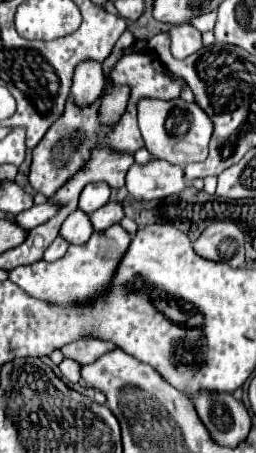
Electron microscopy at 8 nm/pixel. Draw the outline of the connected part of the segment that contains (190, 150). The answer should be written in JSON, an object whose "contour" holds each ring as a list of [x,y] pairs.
{"contour":[[[141,99],[137,111],[139,111],[139,129],[145,141],[145,149],[153,153],[157,159],[183,167],[207,159],[209,139],[213,135],[213,121],[197,103],[187,103],[183,99],[177,101]]]}

